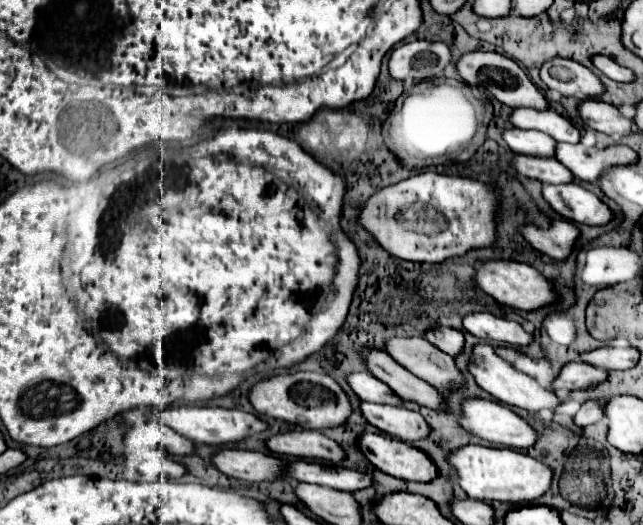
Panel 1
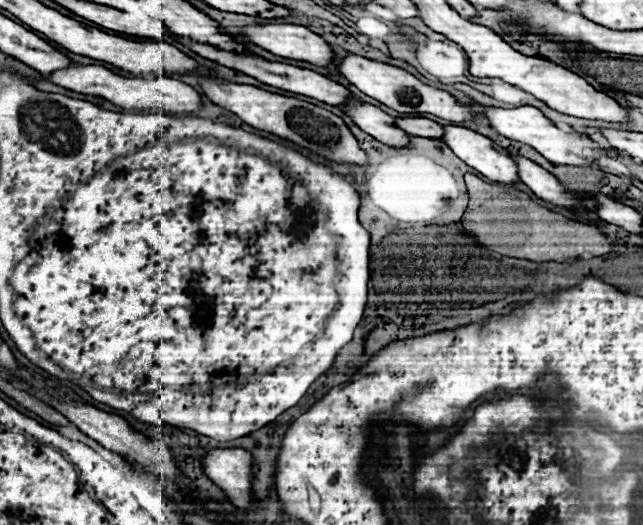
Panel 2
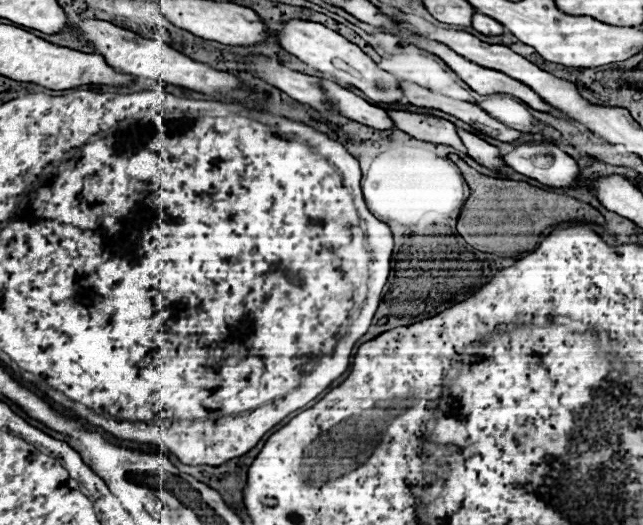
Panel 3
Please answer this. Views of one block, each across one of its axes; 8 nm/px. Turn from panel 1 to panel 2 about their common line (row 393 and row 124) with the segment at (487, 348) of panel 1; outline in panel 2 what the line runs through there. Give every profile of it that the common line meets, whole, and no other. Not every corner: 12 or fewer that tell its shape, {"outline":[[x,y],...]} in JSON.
{"outline":[[538,108],[480,114],[494,132],[532,146],[552,164],[590,166],[584,148],[606,142],[556,128]]}

